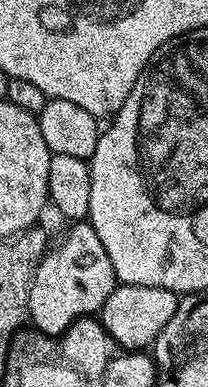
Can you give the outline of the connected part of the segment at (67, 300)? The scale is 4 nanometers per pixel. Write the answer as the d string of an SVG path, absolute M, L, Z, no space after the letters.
M77 221L61 239L57 248L46 250L37 264L33 283L29 287L29 319L32 326L43 334L58 336L77 319L100 312L114 287L118 286L111 257L99 241L99 233L87 221Z

